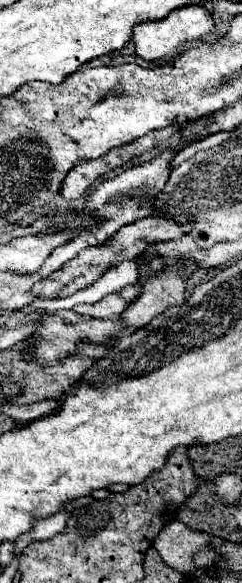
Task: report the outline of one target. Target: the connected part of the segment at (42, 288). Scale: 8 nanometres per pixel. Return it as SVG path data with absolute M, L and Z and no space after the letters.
M151 215L151 217L145 217L145 219L139 219L131 225L125 225L121 227L105 245L101 247L89 247L85 251L81 251L81 255L77 259L71 259L67 261L59 271L51 273L47 279L39 281L33 285L33 293L37 297L47 297L47 299L55 299L55 297L69 297L73 293L77 293L79 289L83 287L89 287L91 283L95 283L111 265L119 265L121 261L127 261L127 259L135 259L135 255L143 255L143 251L151 245L151 243L159 243L159 241L171 241L171 239L177 239L181 235L185 235L187 231L191 231L191 227L187 227L185 223L175 223L167 217L161 217L161 215Z

